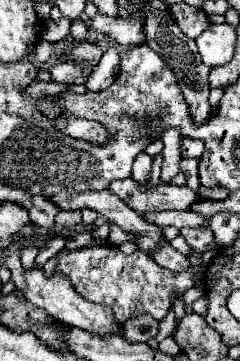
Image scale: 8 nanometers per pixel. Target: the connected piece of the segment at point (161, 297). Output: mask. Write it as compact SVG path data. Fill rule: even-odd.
M113 245L85 247L77 251L65 249L57 259L55 273L59 271L71 281L71 285L83 299L109 305L119 323L125 323L133 315L141 313L151 313L155 319L161 321L171 307L173 293L183 293L195 285L195 271L173 273L160 267L143 251L125 255L119 247Z

